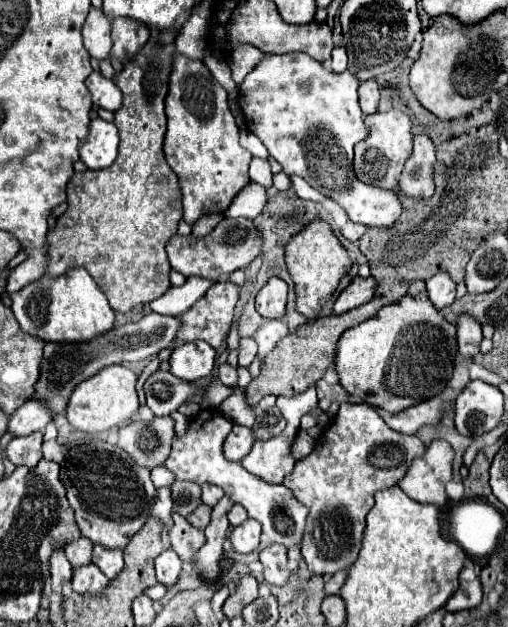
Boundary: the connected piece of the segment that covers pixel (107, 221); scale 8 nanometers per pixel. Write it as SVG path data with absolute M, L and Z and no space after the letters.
M150 38L148 44L136 54L136 58L128 62L116 76L116 84L124 94L124 104L120 110L116 110L114 118L114 124L120 132L118 158L104 170L74 172L66 188L68 210L58 218L54 230L50 230L46 236L46 276L58 278L72 268L84 268L104 290L112 310L124 314L132 312L140 304L150 304L170 288L170 264L164 246L178 232L178 222L182 220L182 190L178 176L170 170L162 152L166 134L164 98L168 92L174 50L174 44L158 46L154 38Z

